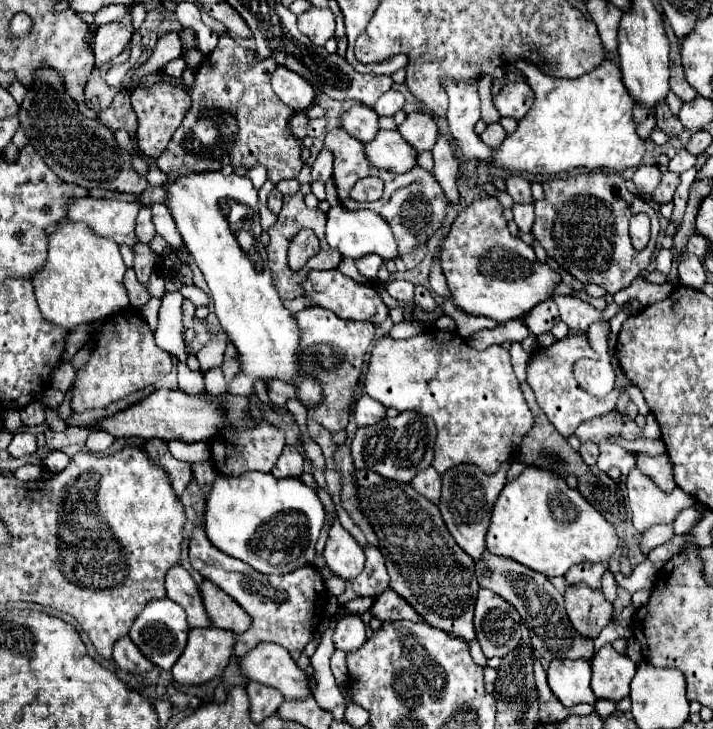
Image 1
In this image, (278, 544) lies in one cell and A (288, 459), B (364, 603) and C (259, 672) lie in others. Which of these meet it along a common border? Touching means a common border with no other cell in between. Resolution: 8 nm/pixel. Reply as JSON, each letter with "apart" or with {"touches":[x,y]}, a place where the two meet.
{"A":{"touches":[283,477]},"B":"apart","C":"apart"}

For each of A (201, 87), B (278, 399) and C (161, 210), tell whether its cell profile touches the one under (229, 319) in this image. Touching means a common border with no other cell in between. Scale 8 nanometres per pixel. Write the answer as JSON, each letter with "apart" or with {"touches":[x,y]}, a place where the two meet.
{"A":{"touches":[193,172]},"B":{"touches":[281,378]},"C":{"touches":[174,224]}}

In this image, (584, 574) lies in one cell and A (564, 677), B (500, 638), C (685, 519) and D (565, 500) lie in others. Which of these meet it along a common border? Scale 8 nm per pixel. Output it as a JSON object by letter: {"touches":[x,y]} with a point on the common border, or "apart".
{"A":"apart","B":"apart","C":"apart","D":{"touches":[583,562]}}

